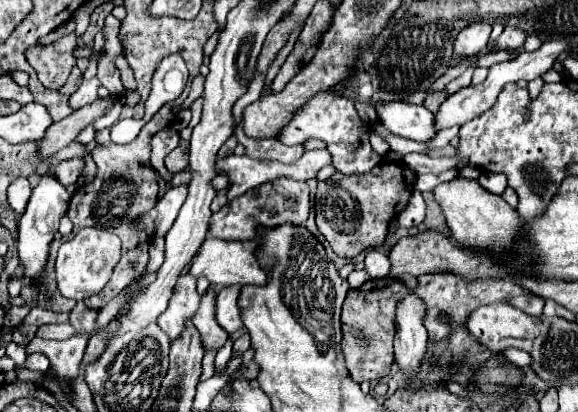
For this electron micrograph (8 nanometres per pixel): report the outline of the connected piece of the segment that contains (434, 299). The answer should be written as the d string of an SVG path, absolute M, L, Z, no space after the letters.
M445 273L445 275L419 275L417 277L417 287L413 289L413 293L417 293L427 305L427 313L425 313L423 321L425 321L425 327L427 327L431 343L439 343L439 341L451 337L453 331L457 331L459 327L465 325L465 321L471 315L471 311L475 311L481 305L495 303L495 301L505 301L505 303L509 303L513 307L519 307L527 315L543 315L543 305L545 305L543 297L523 289L513 279L463 281L463 279L459 279L455 275L449 275L449 273Z

